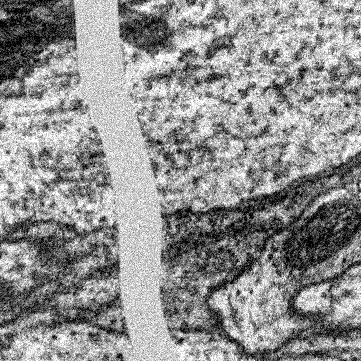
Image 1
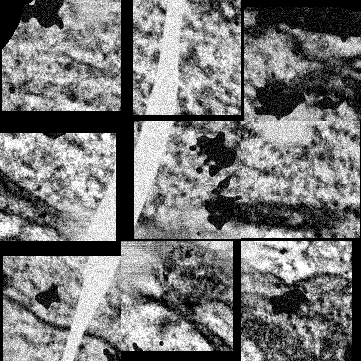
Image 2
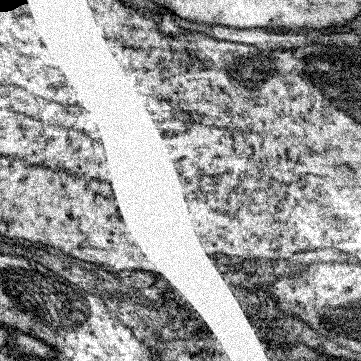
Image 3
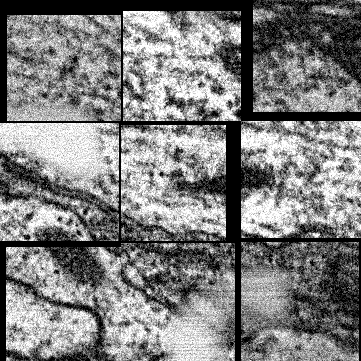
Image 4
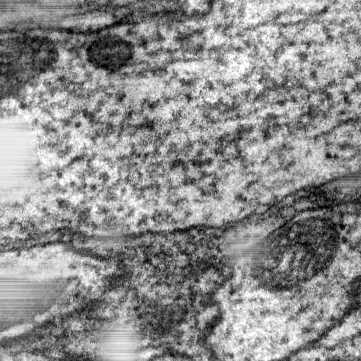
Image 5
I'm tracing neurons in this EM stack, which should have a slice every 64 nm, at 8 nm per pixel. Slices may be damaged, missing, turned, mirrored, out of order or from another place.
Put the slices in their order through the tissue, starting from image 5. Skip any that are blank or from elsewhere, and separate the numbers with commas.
5, 3, 1, 4, 2

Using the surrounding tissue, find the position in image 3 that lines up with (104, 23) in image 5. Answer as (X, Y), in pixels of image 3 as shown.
(254, 45)

